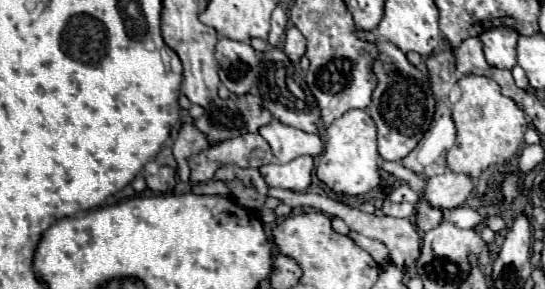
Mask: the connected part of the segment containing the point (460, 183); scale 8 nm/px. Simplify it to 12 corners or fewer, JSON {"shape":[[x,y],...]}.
{"shape":[[449,170],[427,180],[425,200],[453,210],[473,196],[467,174]]}

